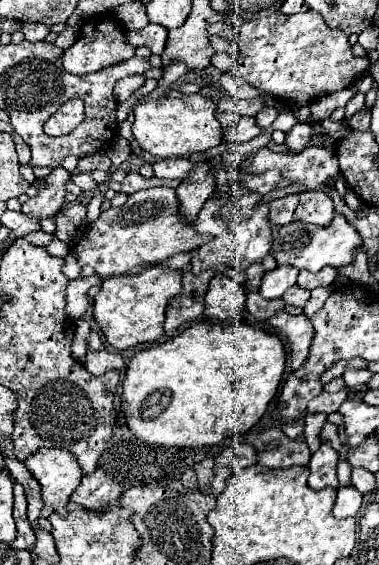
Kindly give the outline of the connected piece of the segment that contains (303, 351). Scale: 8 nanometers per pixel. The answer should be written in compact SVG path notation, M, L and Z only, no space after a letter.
M279 312L269 320L271 328L275 328L277 334L287 338L291 346L291 368L299 370L305 364L305 358L309 356L309 346L313 340L313 324L307 316L291 316L287 312Z

